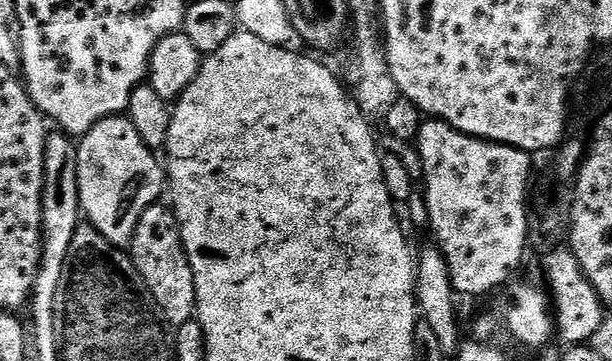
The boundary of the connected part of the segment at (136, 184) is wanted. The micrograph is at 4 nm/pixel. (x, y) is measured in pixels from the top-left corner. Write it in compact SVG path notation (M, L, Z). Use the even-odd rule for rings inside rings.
M120 115L105 118L99 121L91 130L80 138L81 146L76 146L75 163L77 159L77 194L76 200L80 202L80 212L87 218L94 230L100 233L106 241L118 247L125 247L132 242L139 231L137 225L146 220L149 208L160 199L161 193L167 189L167 173L157 162L158 154L150 149L148 143L141 137L139 131L133 126L128 116Z

